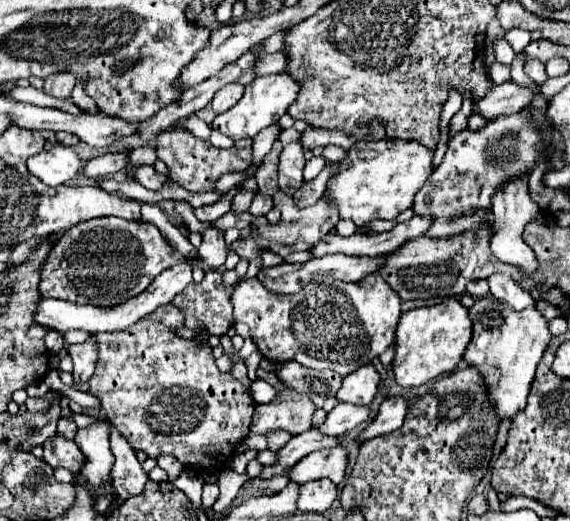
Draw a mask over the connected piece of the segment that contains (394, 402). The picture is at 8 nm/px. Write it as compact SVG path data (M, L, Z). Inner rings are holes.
M400 396L384 400L380 404L378 416L372 420L372 424L368 428L364 428L360 432L356 442L362 446L366 440L372 440L376 436L384 436L384 434L390 434L390 432L398 430L402 426L402 422L404 422L406 410L408 410L408 402L404 398L400 398Z

